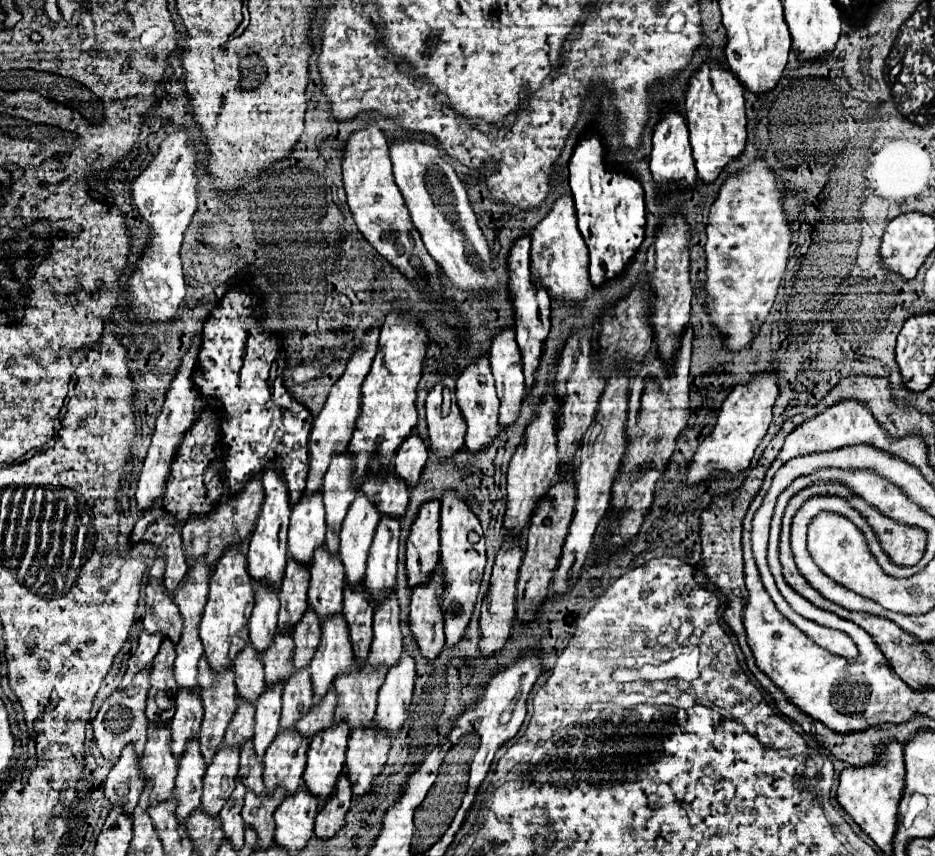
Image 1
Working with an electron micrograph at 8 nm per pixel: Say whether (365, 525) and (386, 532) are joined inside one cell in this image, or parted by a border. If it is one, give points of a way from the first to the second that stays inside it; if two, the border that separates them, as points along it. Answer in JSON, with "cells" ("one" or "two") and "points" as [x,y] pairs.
{"cells":"two","points":[[364,581],[367,569],[367,558],[369,548],[371,547],[377,526],[379,525],[380,515]]}

